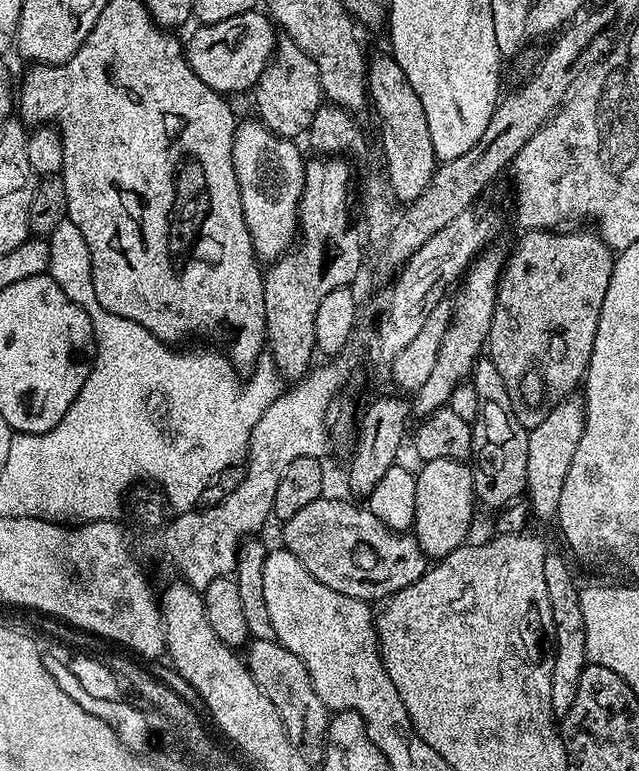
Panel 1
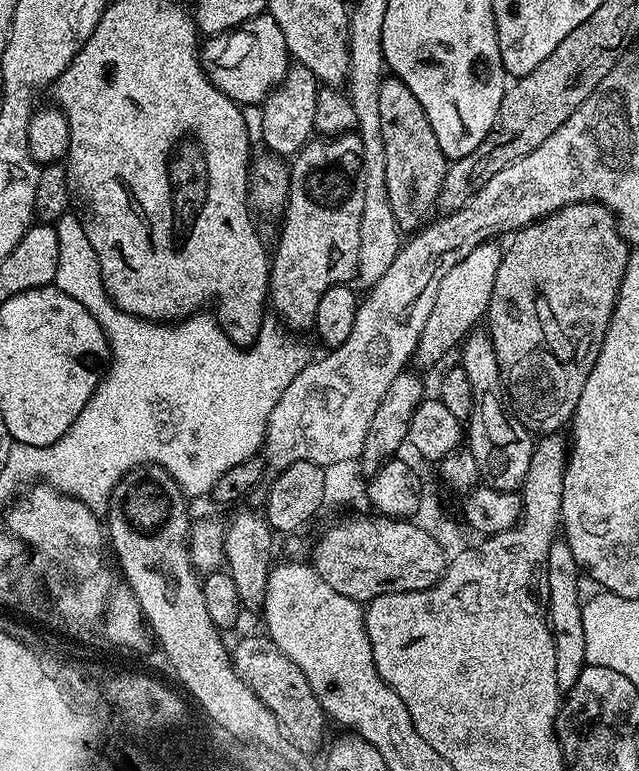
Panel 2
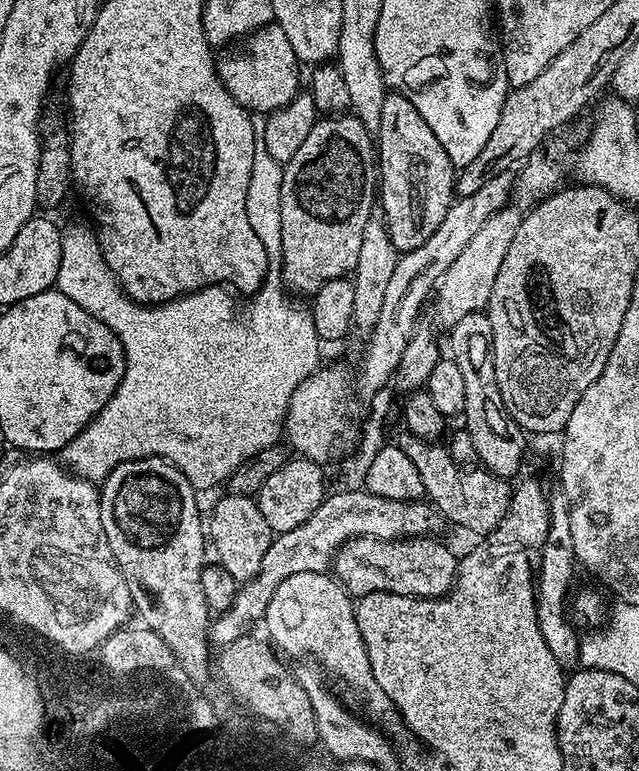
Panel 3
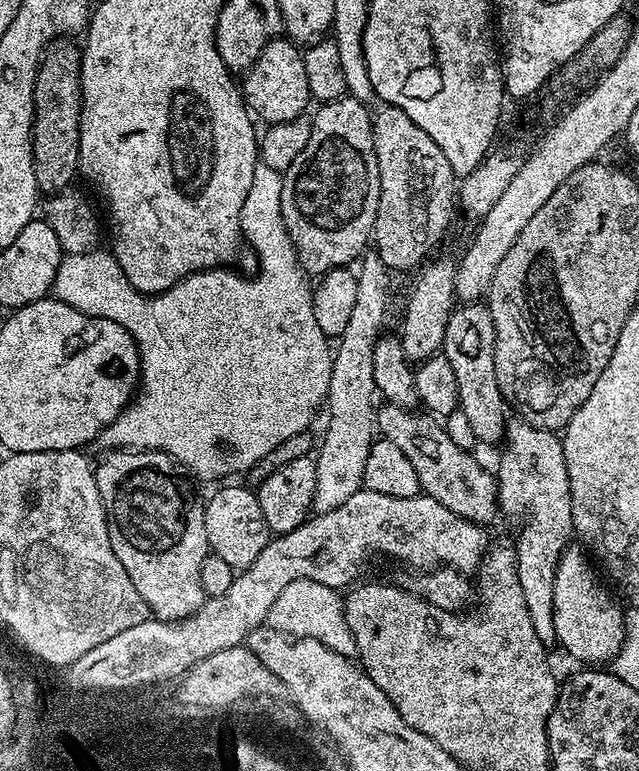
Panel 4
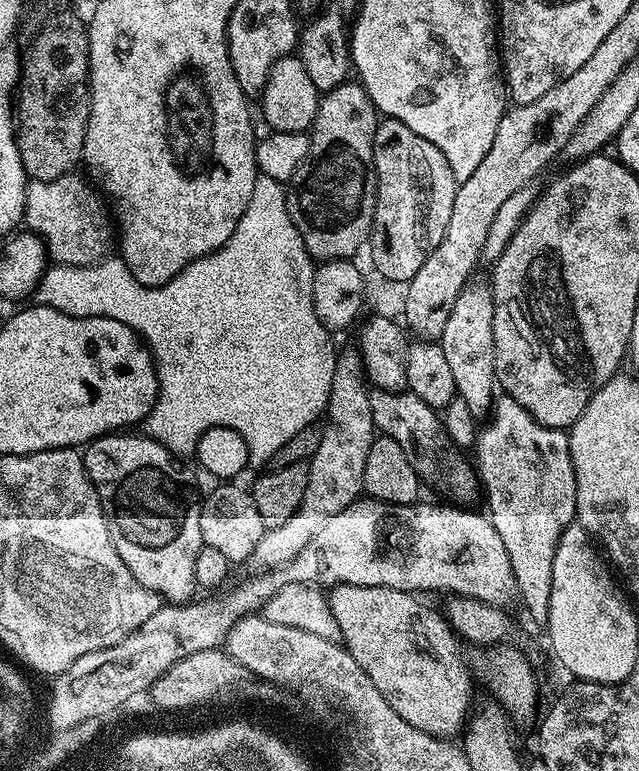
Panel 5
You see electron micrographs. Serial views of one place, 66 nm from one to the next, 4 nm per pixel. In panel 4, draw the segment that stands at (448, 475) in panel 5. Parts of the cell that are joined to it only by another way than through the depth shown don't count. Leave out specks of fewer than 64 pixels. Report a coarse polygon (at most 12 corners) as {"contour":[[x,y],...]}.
{"contour":[[384,402],[383,439],[423,495],[481,526],[498,516],[495,475],[439,419]]}

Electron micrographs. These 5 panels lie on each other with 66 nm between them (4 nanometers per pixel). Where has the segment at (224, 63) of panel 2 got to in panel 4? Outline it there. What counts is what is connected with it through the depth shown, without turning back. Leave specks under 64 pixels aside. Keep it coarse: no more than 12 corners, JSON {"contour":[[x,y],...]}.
{"contour":[[269,40],[243,73],[245,105],[268,126],[305,115],[303,51]]}

